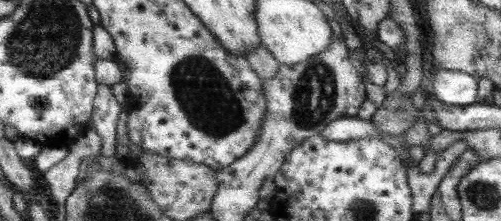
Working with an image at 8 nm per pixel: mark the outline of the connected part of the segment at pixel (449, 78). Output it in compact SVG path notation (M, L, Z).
M439 70L434 76L431 96L449 106L474 104L477 99L477 80L459 70Z

